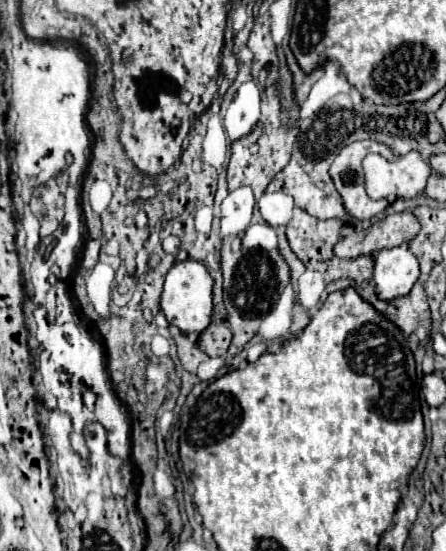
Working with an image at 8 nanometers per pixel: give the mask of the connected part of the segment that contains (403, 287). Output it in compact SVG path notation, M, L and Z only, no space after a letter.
M407 245L383 249L373 257L373 289L383 301L405 297L419 277L419 263Z

